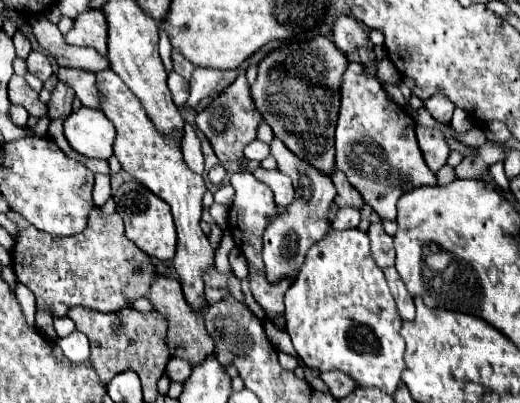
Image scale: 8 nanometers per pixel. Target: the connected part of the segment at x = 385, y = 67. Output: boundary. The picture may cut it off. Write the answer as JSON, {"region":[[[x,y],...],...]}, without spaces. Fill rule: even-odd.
{"region":[[[389,58],[377,60],[377,76],[381,82],[393,82],[393,86],[401,84],[401,74],[397,72],[397,68]]]}

